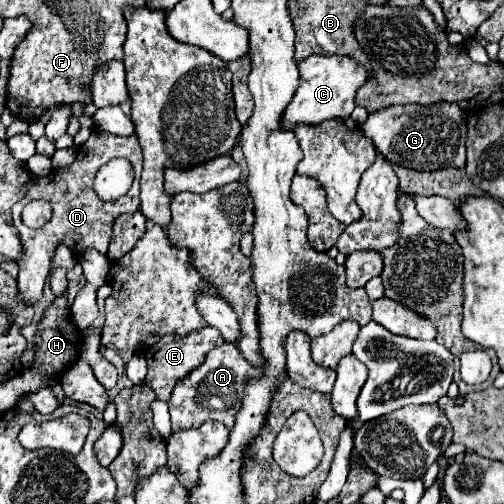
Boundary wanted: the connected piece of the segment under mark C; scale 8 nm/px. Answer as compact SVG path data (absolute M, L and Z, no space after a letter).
M313 54L299 64L301 84L293 96L293 102L285 110L283 128L293 130L297 124L319 124L331 118L349 118L355 108L355 94L367 82L367 70L351 56L325 56Z

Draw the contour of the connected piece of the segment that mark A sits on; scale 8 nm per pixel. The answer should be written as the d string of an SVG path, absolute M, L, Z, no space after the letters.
M221 344L207 352L207 358L201 366L191 370L183 380L179 380L173 388L169 400L169 414L171 414L171 428L173 432L181 428L199 428L207 420L221 420L225 426L233 428L235 414L241 408L245 386L251 378L261 378L263 370L253 368L243 356L241 350L233 344Z

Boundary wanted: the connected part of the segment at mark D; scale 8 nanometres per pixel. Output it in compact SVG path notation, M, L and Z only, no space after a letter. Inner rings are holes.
M95 128L91 132L89 140L85 144L81 144L79 148L77 148L77 158L71 166L51 170L51 174L37 178L33 182L33 186L27 190L27 194L23 196L23 200L13 206L13 226L19 230L19 238L23 244L23 256L17 260L17 266L19 266L17 284L19 284L21 302L25 302L25 304L33 304L35 300L41 298L43 286L51 272L51 260L53 260L55 248L59 244L65 244L75 256L81 256L89 248L95 248L99 254L107 254L115 218L121 214L131 214L131 212L139 210L139 178L141 178L141 162L143 160L141 160L141 148L137 142L137 134L117 136L117 134L109 134L109 132ZM79 148L83 148L83 150L79 152ZM113 158L127 158L133 164L135 182L133 182L131 190L125 196L121 196L119 200L103 202L93 192L93 178L95 178L99 166L107 164ZM39 198L45 198L51 202L53 216L43 228L33 230L33 228L23 226L21 210L27 202L39 200Z

